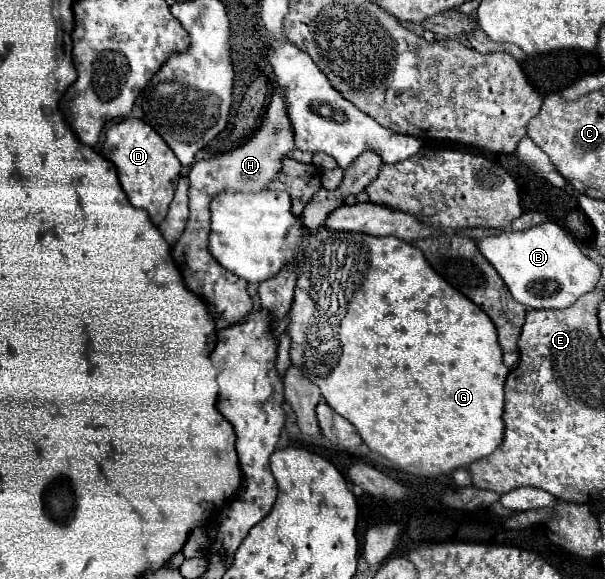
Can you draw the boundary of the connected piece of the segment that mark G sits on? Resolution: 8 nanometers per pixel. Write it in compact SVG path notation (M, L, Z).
M224 191L210 203L212 209L212 233L210 233L210 251L220 265L228 271L244 277L250 283L262 283L268 277L276 277L284 265L296 265L296 289L292 309L288 313L290 321L286 325L286 333L290 335L290 359L292 363L314 383L320 387L326 403L344 419L348 419L364 443L396 463L402 471L418 475L418 477L436 477L442 473L450 473L458 467L470 465L472 461L482 459L492 453L504 437L504 381L508 375L508 367L502 361L502 349L498 345L496 327L490 317L472 301L468 301L458 289L448 285L434 269L424 261L424 253L416 245L410 245L398 237L374 237L362 233L332 233L326 225L320 229L304 229L304 223L298 215L292 213L292 201L284 191L260 191L260 193L230 193Z

